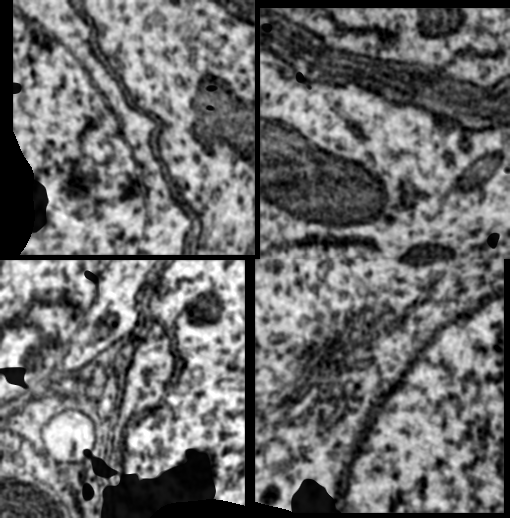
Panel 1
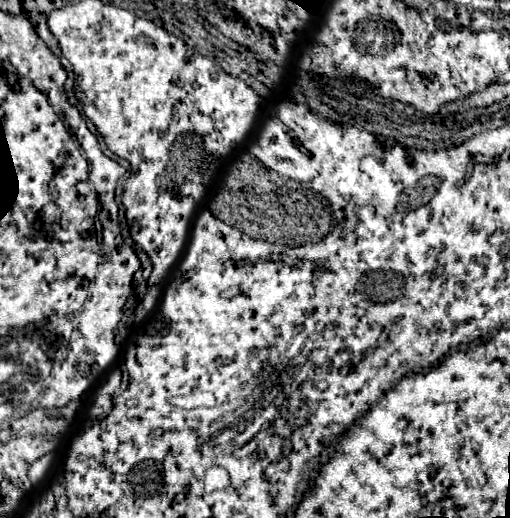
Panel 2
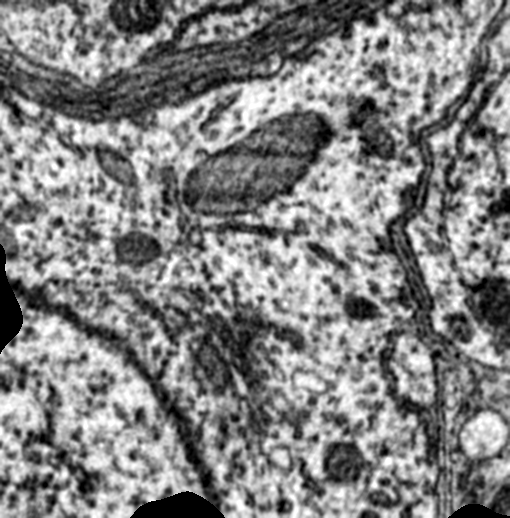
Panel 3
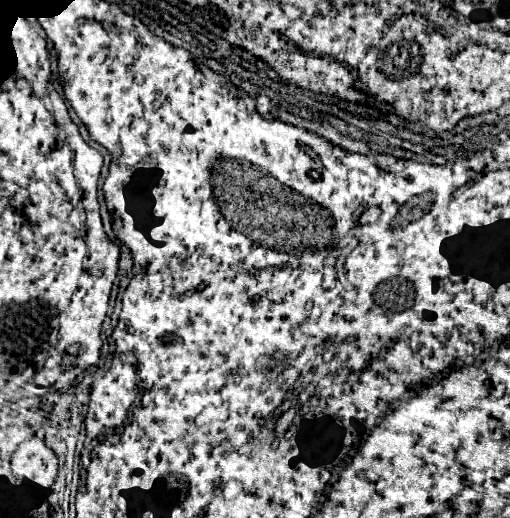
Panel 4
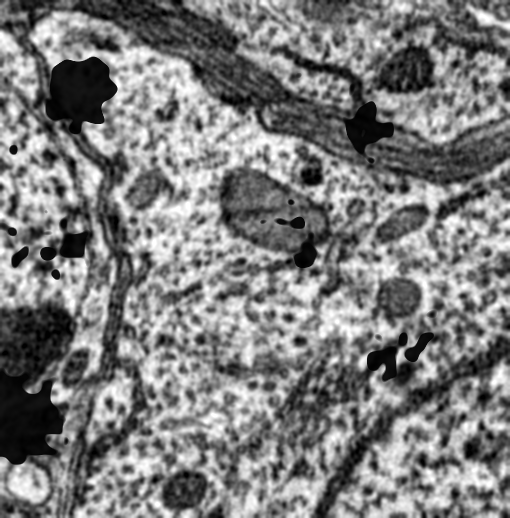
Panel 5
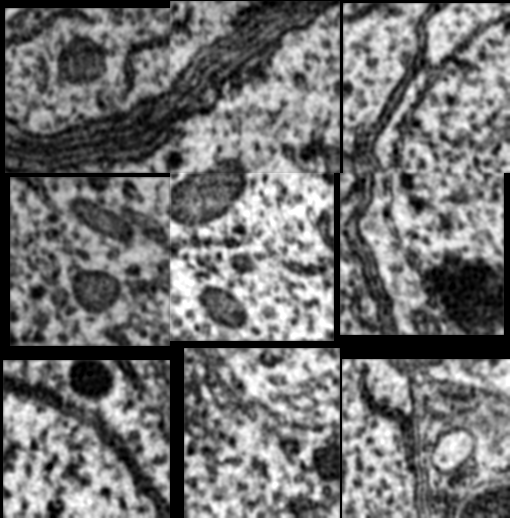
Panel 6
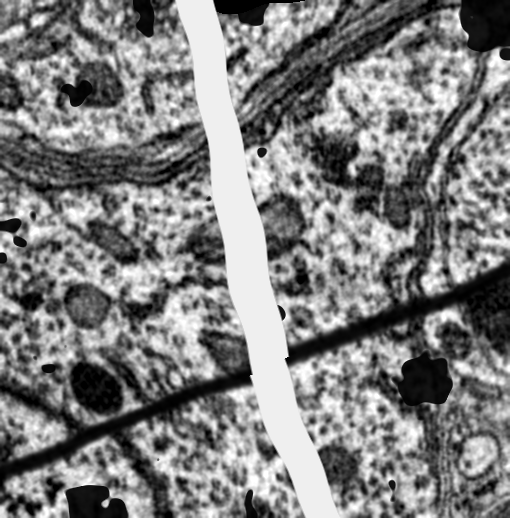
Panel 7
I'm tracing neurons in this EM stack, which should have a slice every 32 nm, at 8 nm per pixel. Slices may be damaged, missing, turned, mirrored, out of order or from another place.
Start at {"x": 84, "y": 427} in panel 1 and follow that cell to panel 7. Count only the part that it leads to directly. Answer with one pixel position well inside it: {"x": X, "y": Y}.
{"x": 476, "y": 455}

